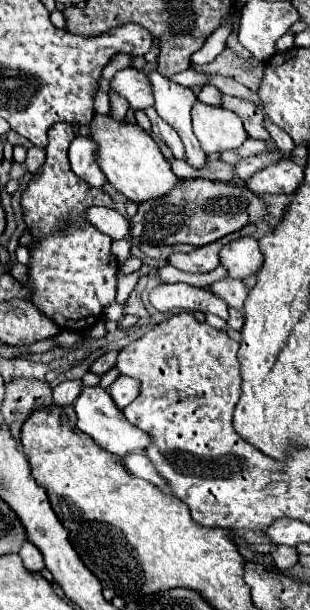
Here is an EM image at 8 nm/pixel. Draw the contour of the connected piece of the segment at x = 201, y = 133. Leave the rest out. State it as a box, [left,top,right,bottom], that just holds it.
[192,101,248,155]

